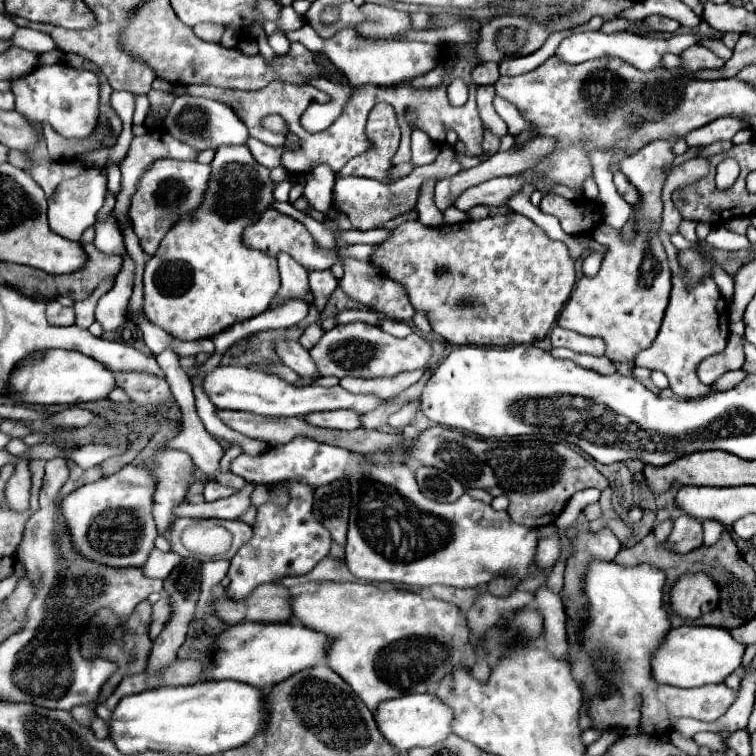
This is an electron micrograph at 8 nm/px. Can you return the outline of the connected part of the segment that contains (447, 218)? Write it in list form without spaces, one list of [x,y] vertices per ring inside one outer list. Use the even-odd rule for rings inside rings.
[[[451,206],[443,212],[444,223],[446,225],[463,223],[468,220],[466,212],[462,212],[455,207]]]

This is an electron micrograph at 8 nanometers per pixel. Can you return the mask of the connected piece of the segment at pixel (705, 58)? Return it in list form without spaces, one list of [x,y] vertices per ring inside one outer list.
[[[692,45],[688,47],[688,51],[682,53],[684,59],[684,67],[690,71],[700,71],[700,69],[718,69],[724,59],[720,59],[718,55],[714,55],[712,51],[704,49],[702,45]]]

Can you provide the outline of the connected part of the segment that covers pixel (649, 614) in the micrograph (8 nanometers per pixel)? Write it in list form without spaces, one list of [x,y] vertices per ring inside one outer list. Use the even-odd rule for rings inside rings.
[[[614,561],[590,563],[584,581],[584,589],[590,599],[590,623],[582,633],[584,649],[592,651],[596,647],[606,647],[606,651],[616,657],[620,667],[618,675],[614,677],[618,691],[610,699],[594,699],[590,705],[590,715],[596,729],[616,731],[620,735],[668,735],[672,731],[674,717],[716,721],[738,697],[738,689],[734,691],[726,685],[680,689],[658,685],[650,679],[650,651],[654,651],[660,645],[660,639],[664,639],[666,631],[670,631],[668,613],[660,603],[660,589],[664,587],[664,581],[664,573],[650,565],[624,567]]]

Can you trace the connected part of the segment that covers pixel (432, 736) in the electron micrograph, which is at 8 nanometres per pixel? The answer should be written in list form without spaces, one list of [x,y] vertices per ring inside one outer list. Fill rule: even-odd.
[[[402,695],[396,699],[382,701],[374,713],[378,731],[384,735],[384,739],[396,747],[398,753],[410,751],[414,747],[430,747],[432,743],[438,743],[440,739],[446,739],[450,733],[450,721],[452,721],[452,711],[438,703],[436,697],[432,695]]]

